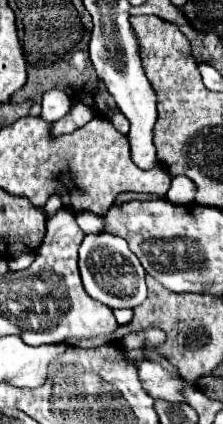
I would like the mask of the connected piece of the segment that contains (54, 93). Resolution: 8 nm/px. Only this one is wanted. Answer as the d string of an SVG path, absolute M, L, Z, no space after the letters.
M49 89L49 91L45 91L41 103L43 103L41 119L45 119L45 121L57 121L57 119L61 119L69 111L69 107L71 107L71 99L61 89Z

